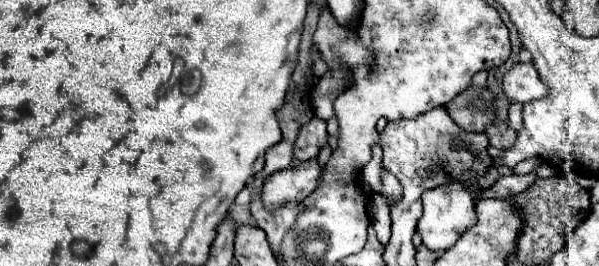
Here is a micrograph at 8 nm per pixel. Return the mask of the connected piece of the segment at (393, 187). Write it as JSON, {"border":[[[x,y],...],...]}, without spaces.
{"border":[[[382,172],[382,180],[384,180],[384,188],[382,188],[382,194],[384,196],[390,196],[394,200],[394,196],[398,196],[398,192],[402,190],[398,180],[394,180],[394,176],[390,176],[390,172]]]}

